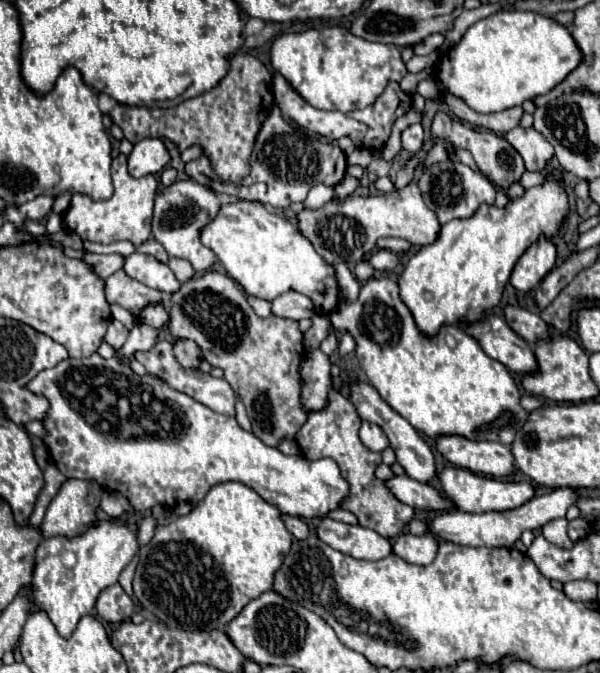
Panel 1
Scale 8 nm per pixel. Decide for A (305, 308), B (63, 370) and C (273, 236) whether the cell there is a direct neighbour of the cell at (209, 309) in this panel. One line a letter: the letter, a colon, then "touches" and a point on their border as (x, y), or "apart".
A: touches (283, 317)
B: touches (262, 441)
C: touches (235, 281)

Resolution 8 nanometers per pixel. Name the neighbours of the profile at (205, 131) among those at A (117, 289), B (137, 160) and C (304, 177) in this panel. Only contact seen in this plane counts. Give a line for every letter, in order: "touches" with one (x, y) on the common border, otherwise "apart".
A: apart
B: touches (151, 137)
C: touches (248, 159)

